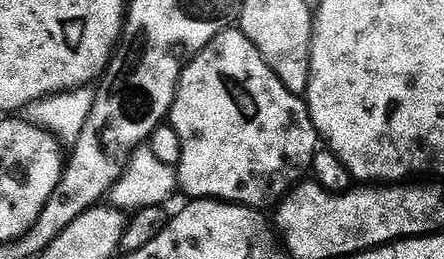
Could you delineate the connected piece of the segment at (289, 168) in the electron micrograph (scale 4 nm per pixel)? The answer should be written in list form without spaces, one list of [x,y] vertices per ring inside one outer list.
[[[241,30],[219,32],[217,38],[184,67],[169,113],[169,124],[175,127],[175,136],[179,139],[177,184],[188,192],[188,197],[244,204],[256,210],[267,210],[271,203],[282,201],[306,177],[303,175],[308,175],[321,144],[306,99],[281,86],[277,74],[269,70],[257,46],[253,46]]]

